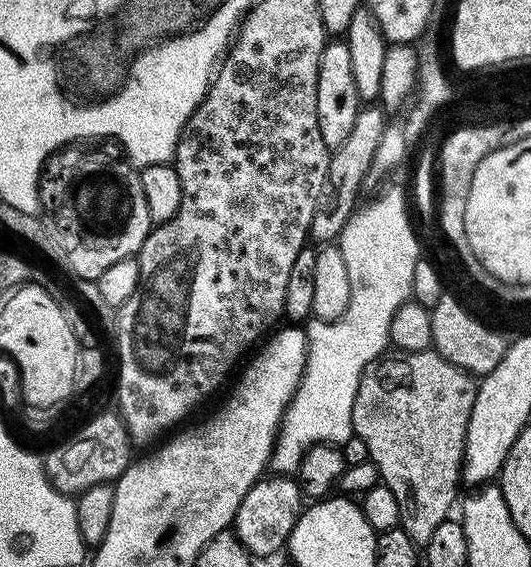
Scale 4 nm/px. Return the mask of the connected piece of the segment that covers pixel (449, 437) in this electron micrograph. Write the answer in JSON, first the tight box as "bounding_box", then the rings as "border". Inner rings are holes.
{"bounding_box":[353,350,478,545],"border":[[[394,350],[392,353],[386,353],[379,359],[373,359],[361,374],[359,381],[359,389],[355,397],[355,405],[353,406],[353,434],[356,442],[361,442],[365,446],[364,453],[367,459],[372,462],[378,469],[380,482],[387,488],[391,489],[391,493],[395,493],[395,501],[399,501],[399,517],[401,518],[400,527],[407,533],[407,537],[411,537],[411,541],[418,545],[423,545],[427,541],[431,541],[431,537],[435,533],[435,529],[444,520],[450,518],[449,511],[458,502],[457,486],[462,486],[461,462],[465,460],[465,438],[467,437],[467,425],[471,417],[471,409],[475,405],[475,397],[477,396],[478,384],[475,382],[474,376],[468,371],[457,367],[451,361],[447,361],[443,356],[437,354],[436,350],[428,351],[399,351]]]}

